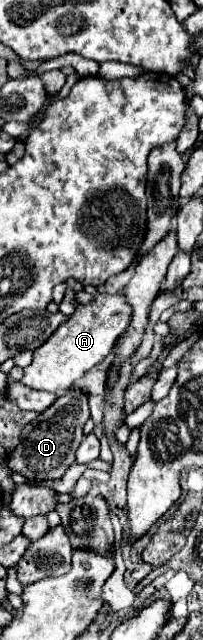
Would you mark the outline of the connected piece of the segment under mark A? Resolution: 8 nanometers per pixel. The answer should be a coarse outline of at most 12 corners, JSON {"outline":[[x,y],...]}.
{"outline":[[97,291],[33,351],[21,383],[67,391],[127,331],[125,295]]}

